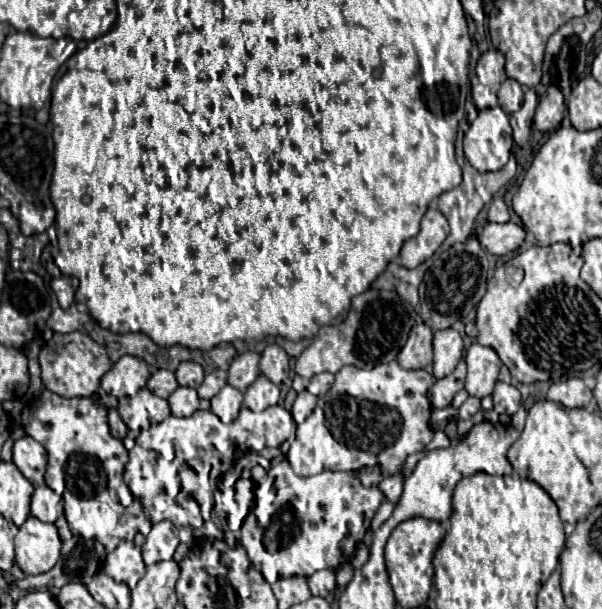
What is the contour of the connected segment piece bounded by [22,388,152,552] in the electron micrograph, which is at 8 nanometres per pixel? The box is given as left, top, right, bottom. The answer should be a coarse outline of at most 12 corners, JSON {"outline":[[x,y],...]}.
{"outline":[[44,388],[22,424],[48,486],[114,510],[111,552],[152,522],[126,488],[128,450],[100,398]]}

